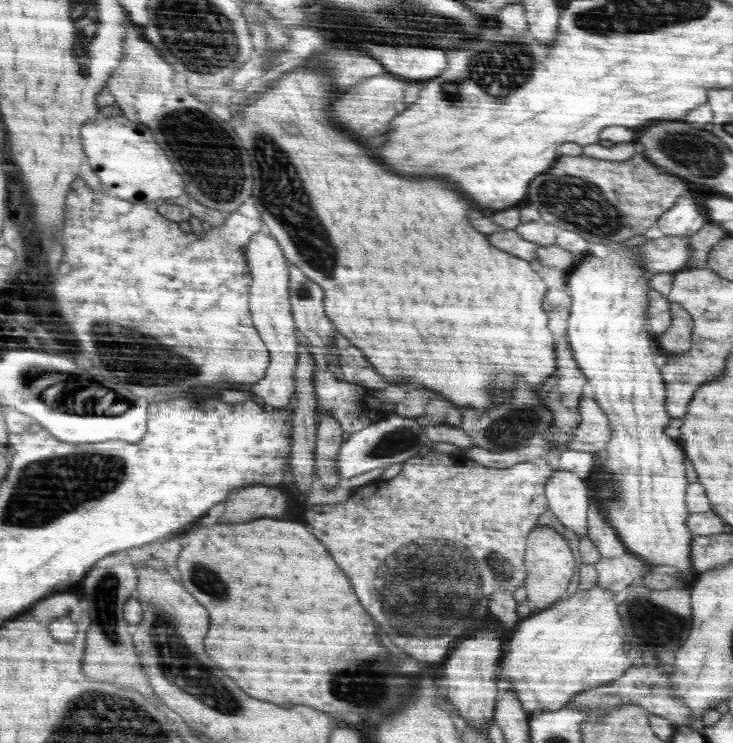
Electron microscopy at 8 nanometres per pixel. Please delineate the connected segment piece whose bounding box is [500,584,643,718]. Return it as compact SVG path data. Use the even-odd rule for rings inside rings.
M597 584L586 593L580 593L579 591L574 594L574 596L568 597L567 595L556 603L550 609L535 612L531 617L526 618L519 622L512 632L510 633L509 642L508 642L508 652L503 655L503 664L504 666L500 667L500 678L502 680L503 689L512 688L516 698L520 700L522 708L524 708L524 713L528 718L532 718L536 714L544 711L560 710L561 708L566 707L566 704L575 700L576 697L580 695L580 692L590 690L590 688L599 687L602 684L611 683L612 681L619 679L626 671L630 668L636 666L641 662L641 655L643 654L642 650L636 648L626 648L626 639L627 639L627 628L622 624L622 618L619 616L619 606L616 606L612 594L600 590Z

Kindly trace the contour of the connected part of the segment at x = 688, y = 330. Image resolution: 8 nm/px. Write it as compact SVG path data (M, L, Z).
M671 302L673 322L664 334L657 337L662 356L666 354L686 354L690 350L693 318L676 302Z

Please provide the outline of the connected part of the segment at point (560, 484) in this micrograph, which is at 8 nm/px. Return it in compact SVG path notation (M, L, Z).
M555 470L546 486L549 510L568 528L576 540L588 536L587 480L568 472Z

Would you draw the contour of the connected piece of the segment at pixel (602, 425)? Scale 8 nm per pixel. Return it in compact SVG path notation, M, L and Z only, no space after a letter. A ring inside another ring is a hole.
M585 394L580 403L580 412L583 419L579 422L579 427L572 432L573 442L585 442L596 446L606 444L610 439L610 424L606 414L600 410L596 400Z

